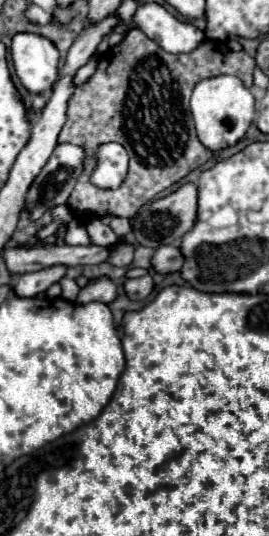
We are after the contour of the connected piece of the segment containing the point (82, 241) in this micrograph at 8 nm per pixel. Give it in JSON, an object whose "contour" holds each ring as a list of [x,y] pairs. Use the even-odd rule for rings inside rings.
{"contour":[[[73,219],[73,221],[67,225],[65,243],[67,243],[67,245],[89,245],[91,239],[89,239],[89,235],[87,235],[85,225],[79,223],[77,219]]]}

